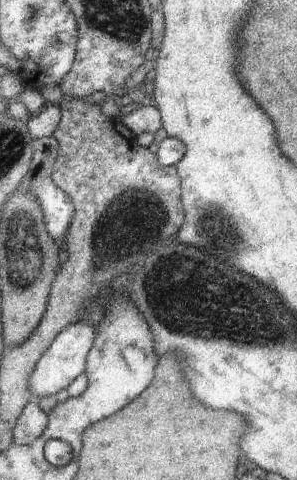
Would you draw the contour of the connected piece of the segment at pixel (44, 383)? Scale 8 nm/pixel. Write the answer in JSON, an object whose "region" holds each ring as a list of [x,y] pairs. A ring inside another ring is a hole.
{"region":[[[78,322],[69,325],[64,331],[59,333],[57,339],[49,347],[49,351],[38,362],[37,368],[30,380],[31,388],[37,399],[38,397],[54,395],[54,393],[58,393],[62,389],[68,389],[68,385],[76,377],[80,377],[82,373],[87,371],[89,353],[94,347],[96,339],[97,329],[88,322]]]}

